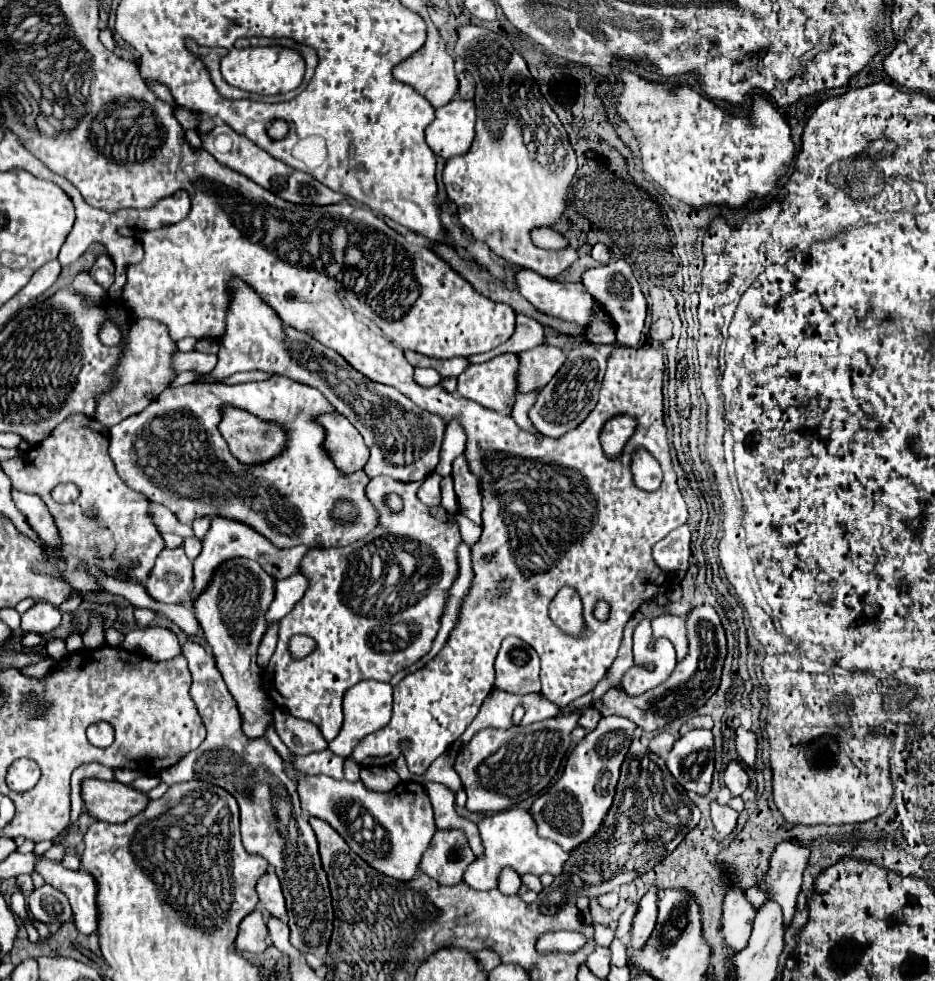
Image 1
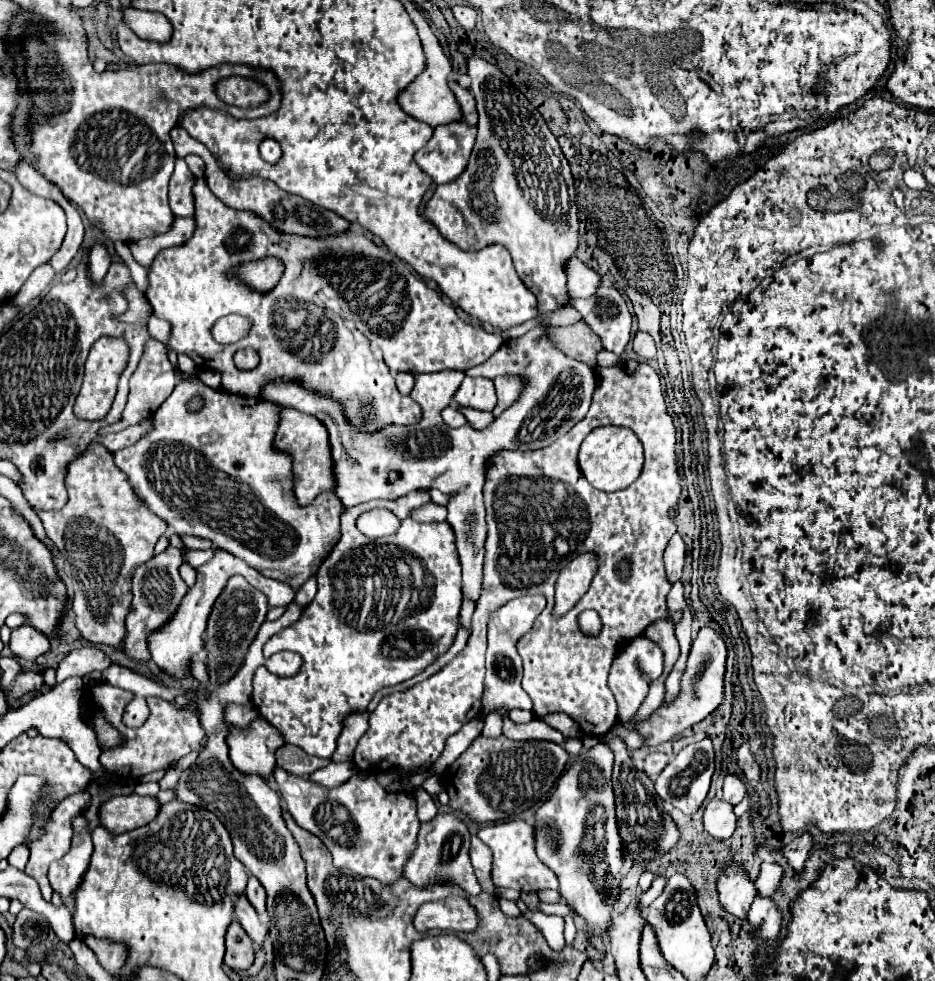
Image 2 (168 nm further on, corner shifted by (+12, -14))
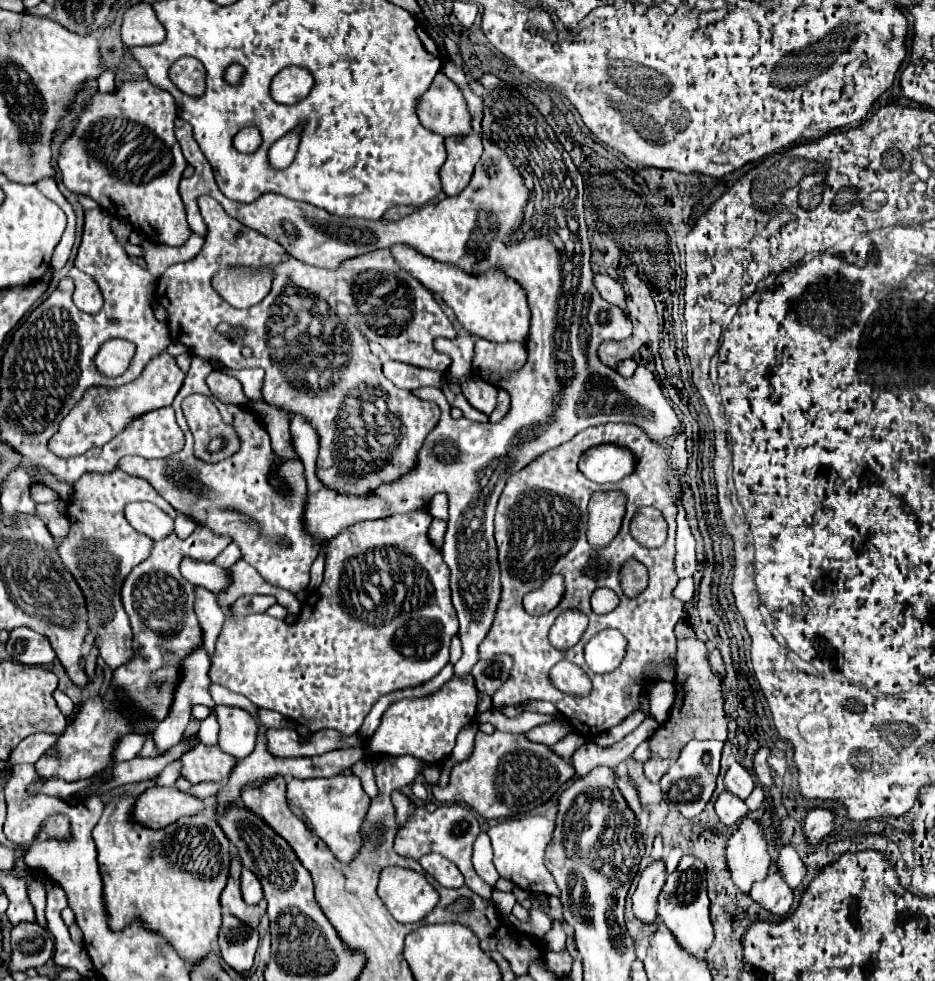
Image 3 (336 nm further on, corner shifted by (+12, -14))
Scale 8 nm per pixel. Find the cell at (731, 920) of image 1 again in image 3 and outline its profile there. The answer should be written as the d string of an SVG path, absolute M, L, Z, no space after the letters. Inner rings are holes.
M744 818L730 836L726 846L726 866L732 882L742 894L748 894L754 882L766 878L770 856L766 852L762 828L754 820Z

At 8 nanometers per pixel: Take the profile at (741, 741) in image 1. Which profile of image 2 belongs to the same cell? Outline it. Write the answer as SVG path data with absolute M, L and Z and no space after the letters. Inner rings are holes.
M744 742L740 746L740 750L738 750L738 766L742 768L742 772L744 772L744 776L748 780L754 780L754 782L760 780L760 766L756 764L756 760L754 760L754 756L750 752L750 744L748 742Z

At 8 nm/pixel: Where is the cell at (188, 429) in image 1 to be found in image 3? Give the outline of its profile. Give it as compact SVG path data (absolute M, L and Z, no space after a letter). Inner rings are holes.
M192 356L192 366L186 374L186 380L176 394L172 408L176 410L178 426L184 432L186 444L180 452L168 456L168 458L142 458L142 456L124 456L120 460L118 468L132 476L140 476L150 482L150 486L180 514L192 518L198 526L210 528L218 536L230 538L242 552L242 558L254 566L260 576L284 590L290 592L302 592L306 590L310 582L310 566L320 554L320 540L316 540L310 530L306 528L304 514L306 514L306 502L308 502L308 486L304 468L300 464L282 464L280 476L288 480L292 488L294 500L280 500L276 496L274 488L268 484L266 476L274 464L270 438L248 404L236 406L236 404L224 404L220 400L214 400L216 408L220 410L220 416L226 424L234 426L238 438L240 438L240 450L234 452L230 458L220 460L216 464L204 462L194 454L194 438L184 414L180 410L182 398L188 394L200 392L204 396L210 396L210 390L206 386L206 378L212 372L210 362L200 360L198 356Z

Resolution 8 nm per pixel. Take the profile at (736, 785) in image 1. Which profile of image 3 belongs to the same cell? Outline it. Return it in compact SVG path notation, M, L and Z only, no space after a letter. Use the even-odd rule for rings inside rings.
M734 762L724 776L724 786L730 794L738 796L740 800L746 800L754 790L754 778L748 770L744 770L738 762Z

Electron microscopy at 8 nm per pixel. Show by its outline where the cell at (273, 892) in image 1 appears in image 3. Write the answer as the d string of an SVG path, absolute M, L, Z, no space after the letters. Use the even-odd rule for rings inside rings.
M242 870L242 896L248 904L258 904L264 896L262 896L262 886L258 882L258 878L250 872L250 870Z

